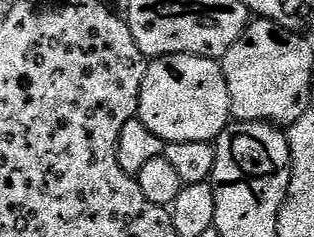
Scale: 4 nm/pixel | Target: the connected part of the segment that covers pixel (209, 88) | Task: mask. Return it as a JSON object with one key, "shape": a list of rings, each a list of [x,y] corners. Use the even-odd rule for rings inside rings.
{"shape":[[[164,55],[161,59],[154,59],[145,68],[141,96],[139,97],[139,118],[155,137],[166,143],[175,141],[207,141],[213,143],[221,134],[224,127],[229,126],[231,116],[231,97],[227,93],[227,81],[221,72],[218,60],[204,59],[194,55]]]}

